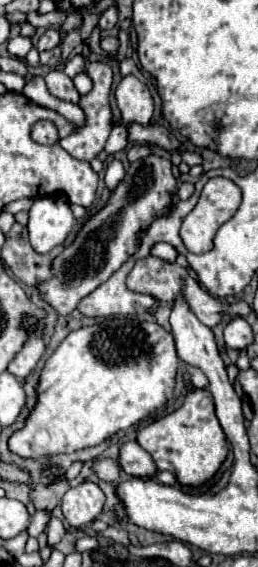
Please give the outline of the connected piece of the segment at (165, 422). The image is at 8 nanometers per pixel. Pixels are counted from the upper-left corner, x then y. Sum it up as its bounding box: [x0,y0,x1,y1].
[137,389,227,487]

